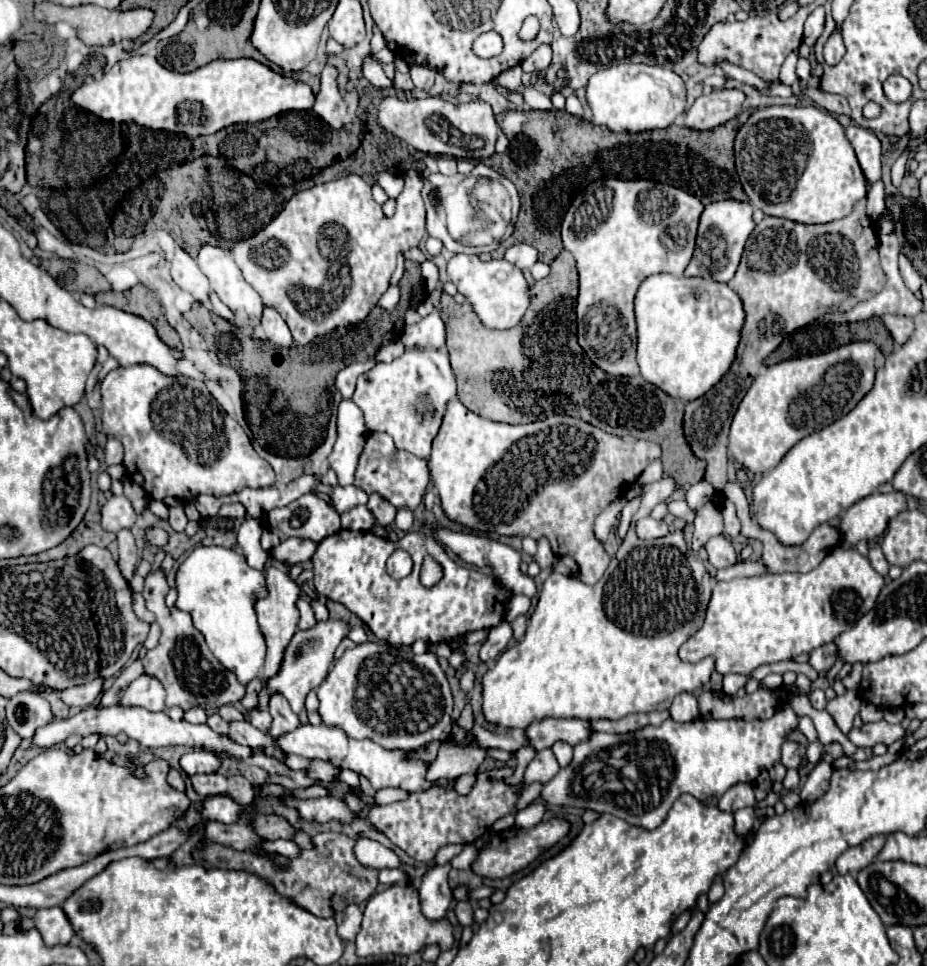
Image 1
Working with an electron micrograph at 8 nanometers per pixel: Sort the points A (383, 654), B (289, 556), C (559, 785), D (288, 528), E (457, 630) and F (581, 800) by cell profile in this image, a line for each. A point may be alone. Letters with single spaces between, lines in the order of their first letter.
A
B
C F
D
E

